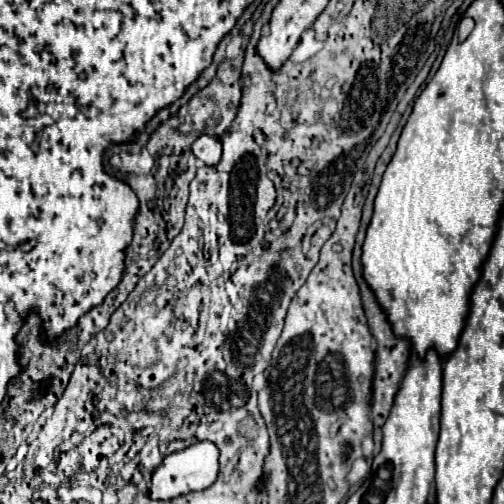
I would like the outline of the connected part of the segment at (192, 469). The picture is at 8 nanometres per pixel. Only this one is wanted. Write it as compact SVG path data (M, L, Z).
M208 440L196 442L196 444L192 444L192 446L184 448L184 450L168 454L152 474L152 484L150 484L152 498L170 500L170 498L176 498L180 494L210 488L218 478L218 468L220 468L218 458L220 458L218 446L214 442L208 442Z

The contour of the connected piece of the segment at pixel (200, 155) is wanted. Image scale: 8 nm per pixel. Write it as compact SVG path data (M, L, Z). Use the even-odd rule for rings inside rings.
M200 136L192 144L192 152L206 166L216 166L220 162L220 156L222 156L222 142L216 136Z

